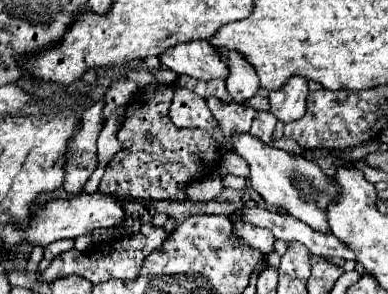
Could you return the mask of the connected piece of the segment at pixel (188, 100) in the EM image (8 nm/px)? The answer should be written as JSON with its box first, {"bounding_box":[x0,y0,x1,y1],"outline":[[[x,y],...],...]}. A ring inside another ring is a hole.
{"bounding_box":[169,89,227,155],"outline":[[[177,89],[171,107],[169,107],[169,119],[177,127],[189,127],[189,129],[205,129],[213,133],[213,139],[219,141],[220,149],[225,155],[227,151],[223,148],[224,137],[213,117],[213,113],[207,107],[207,101],[199,97],[197,93],[189,89]]]}

